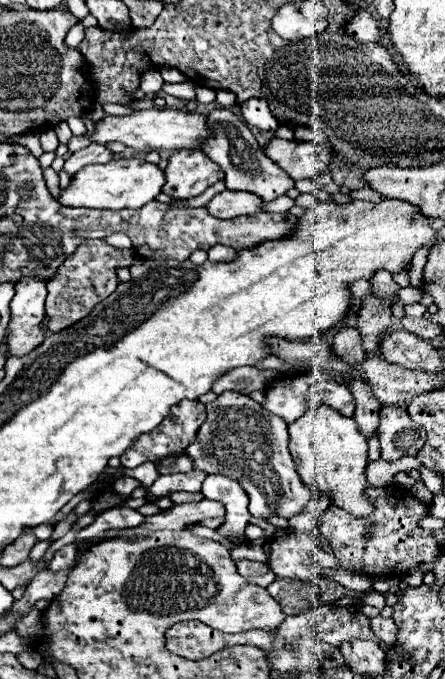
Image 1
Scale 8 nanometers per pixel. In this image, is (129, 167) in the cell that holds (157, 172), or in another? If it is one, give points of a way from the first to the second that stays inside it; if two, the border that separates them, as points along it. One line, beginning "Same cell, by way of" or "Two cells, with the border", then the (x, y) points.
Same cell, by way of (143, 172)

